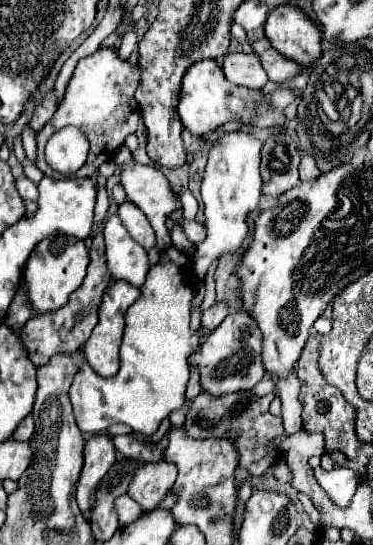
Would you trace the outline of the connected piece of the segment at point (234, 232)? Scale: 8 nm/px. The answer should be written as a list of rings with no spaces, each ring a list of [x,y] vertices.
[[[230,132],[222,134],[208,152],[208,164],[202,182],[202,200],[206,214],[208,236],[204,242],[194,244],[190,252],[192,270],[199,280],[204,280],[212,260],[220,258],[224,252],[236,252],[248,234],[246,216],[258,210],[260,202],[260,150],[262,142],[250,132]]]

